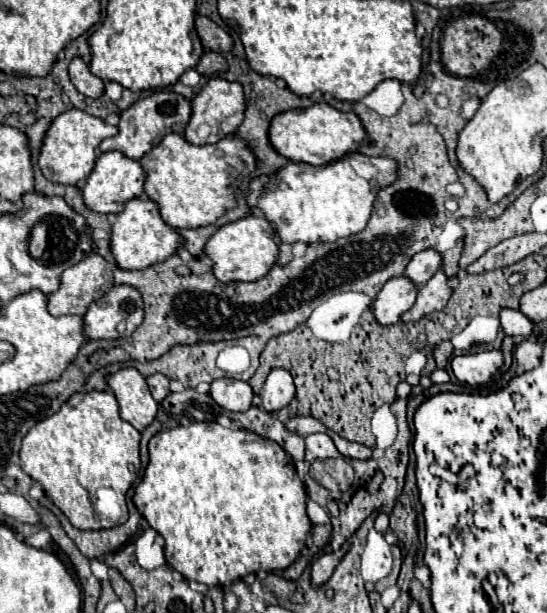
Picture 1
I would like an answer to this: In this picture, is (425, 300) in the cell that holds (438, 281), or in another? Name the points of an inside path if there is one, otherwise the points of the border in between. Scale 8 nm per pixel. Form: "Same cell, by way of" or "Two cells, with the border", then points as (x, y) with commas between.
Same cell, by way of (426, 296)

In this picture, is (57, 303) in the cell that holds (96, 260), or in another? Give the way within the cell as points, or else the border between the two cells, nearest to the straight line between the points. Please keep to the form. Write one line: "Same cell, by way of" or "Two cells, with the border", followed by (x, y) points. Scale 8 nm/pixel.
Same cell, by way of (79, 278), (60, 296)

